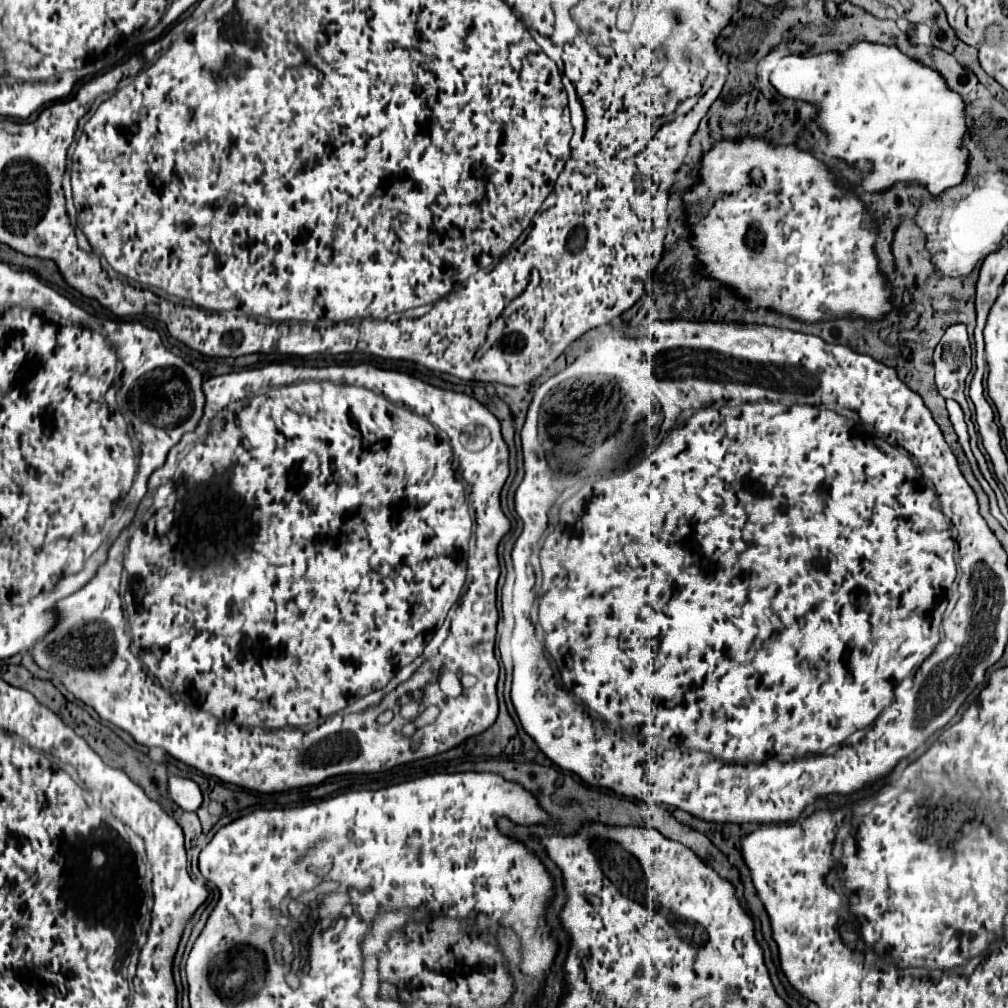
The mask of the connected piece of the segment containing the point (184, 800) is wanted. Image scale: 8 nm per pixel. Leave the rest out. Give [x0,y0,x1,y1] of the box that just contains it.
[170,776,202,812]

